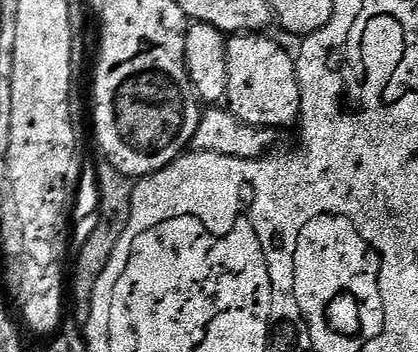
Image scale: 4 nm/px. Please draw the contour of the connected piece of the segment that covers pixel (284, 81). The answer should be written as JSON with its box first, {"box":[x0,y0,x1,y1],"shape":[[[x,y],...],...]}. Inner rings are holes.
{"box":[226,33,301,127],"shape":[[[256,33],[253,35],[232,35],[227,39],[227,64],[229,65],[229,85],[227,86],[226,106],[245,125],[254,127],[291,127],[298,124],[301,109],[301,89],[295,68],[296,56],[291,55],[275,39],[270,39],[270,34]]]}

